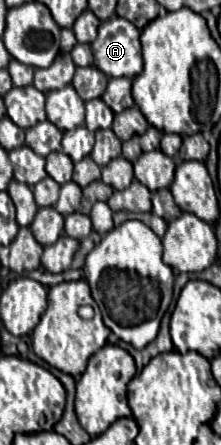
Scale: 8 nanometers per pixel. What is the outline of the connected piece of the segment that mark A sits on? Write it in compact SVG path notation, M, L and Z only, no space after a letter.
M108 18L98 28L98 38L92 42L94 66L110 78L136 78L142 72L140 30L120 18Z

